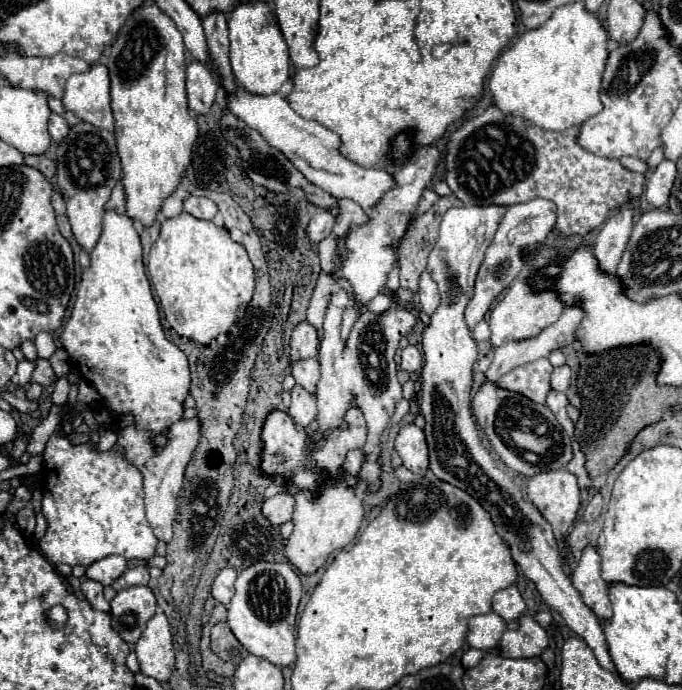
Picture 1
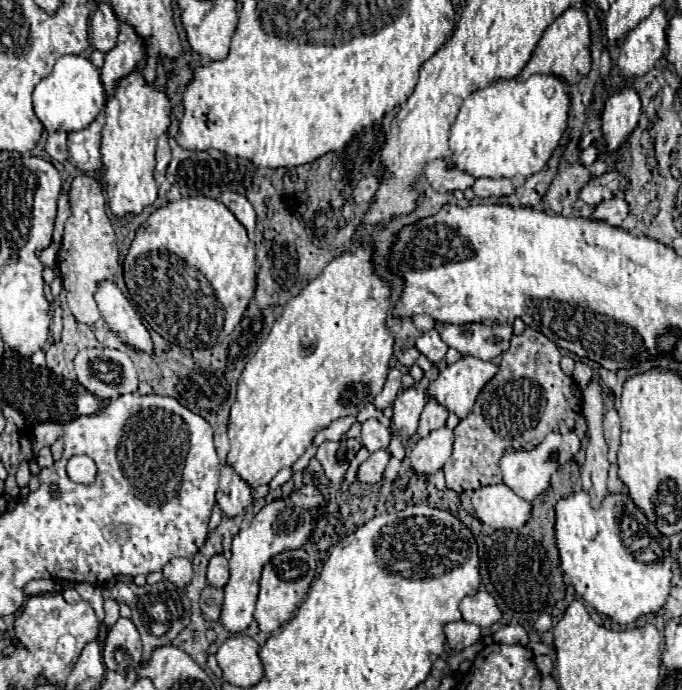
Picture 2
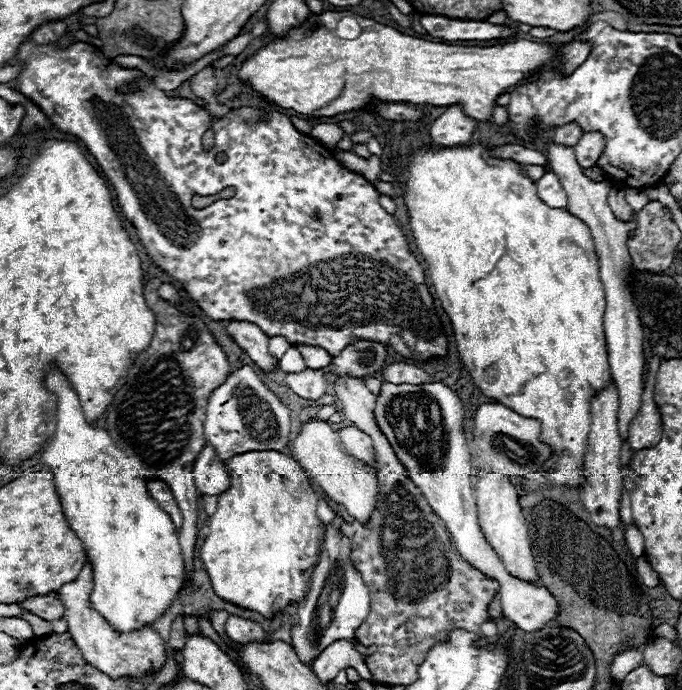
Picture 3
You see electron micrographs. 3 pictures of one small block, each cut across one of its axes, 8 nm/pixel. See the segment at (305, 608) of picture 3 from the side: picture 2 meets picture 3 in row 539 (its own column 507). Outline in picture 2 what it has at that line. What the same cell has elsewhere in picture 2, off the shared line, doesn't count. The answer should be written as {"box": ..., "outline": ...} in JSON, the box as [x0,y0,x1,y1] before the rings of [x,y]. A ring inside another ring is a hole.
{"box":[440,324,512,360],"outline":[[[444,324],[440,330],[442,340],[456,348],[460,354],[470,354],[480,360],[494,360],[500,356],[512,338],[510,324]]]}

